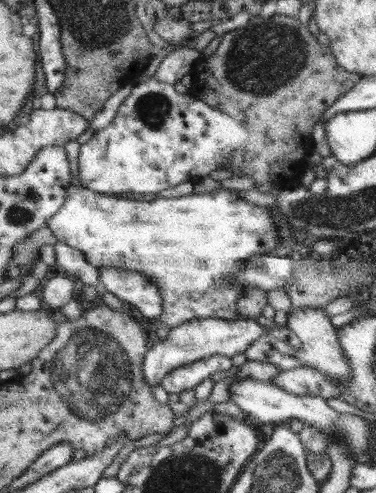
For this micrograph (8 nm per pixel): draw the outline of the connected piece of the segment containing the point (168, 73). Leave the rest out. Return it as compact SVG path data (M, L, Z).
M192 47L173 48L155 71L154 78L169 83L172 86L193 69L193 63L200 57L201 53Z

